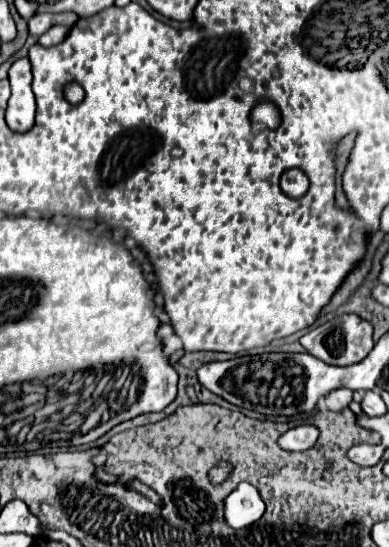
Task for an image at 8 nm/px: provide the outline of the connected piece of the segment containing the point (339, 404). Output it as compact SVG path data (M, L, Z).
M336 388L324 396L324 404L330 410L346 408L350 402L352 402L352 390L348 390L348 388Z

